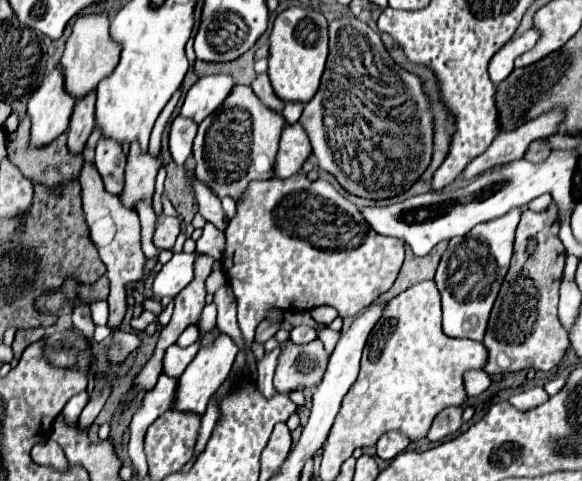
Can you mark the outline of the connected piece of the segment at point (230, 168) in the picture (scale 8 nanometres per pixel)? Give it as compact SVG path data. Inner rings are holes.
M237 84L229 98L199 124L199 132L193 144L195 176L203 184L209 184L209 190L223 200L225 196L239 202L245 194L245 188L251 180L261 180L261 174L255 170L253 160L261 154L275 160L279 136L285 128L285 118L279 112L273 112L257 100L249 86Z

